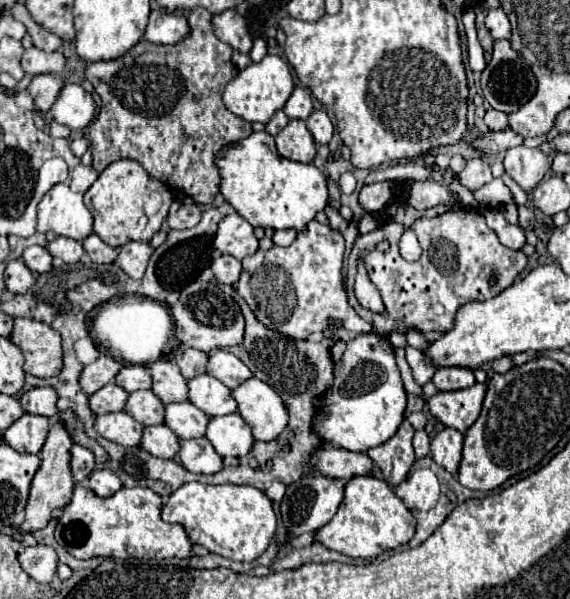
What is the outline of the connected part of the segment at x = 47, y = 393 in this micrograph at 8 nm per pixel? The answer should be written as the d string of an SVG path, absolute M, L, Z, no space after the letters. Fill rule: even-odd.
M34 387L20 397L20 403L26 413L44 415L44 417L58 415L56 401L58 401L58 393L52 387Z

